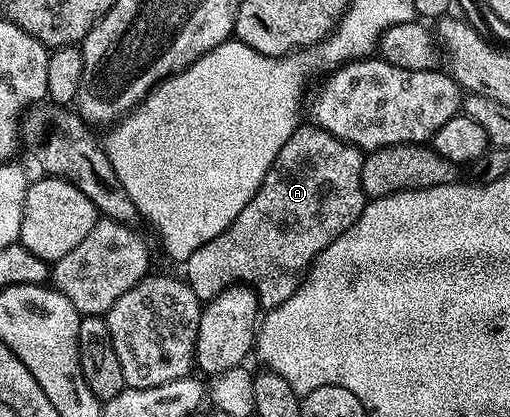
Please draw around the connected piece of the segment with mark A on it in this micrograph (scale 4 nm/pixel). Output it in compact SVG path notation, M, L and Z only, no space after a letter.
M313 123L299 124L297 131L280 147L280 155L268 167L256 195L248 199L248 207L236 215L236 219L216 239L208 239L204 247L196 247L192 255L184 263L184 280L186 285L195 292L202 303L211 301L220 291L229 285L241 283L249 285L258 295L259 306L263 310L274 309L284 299L288 299L302 284L303 271L310 268L310 262L332 243L364 211L368 200L361 187L361 165L363 150L349 145L336 135L324 131Z

